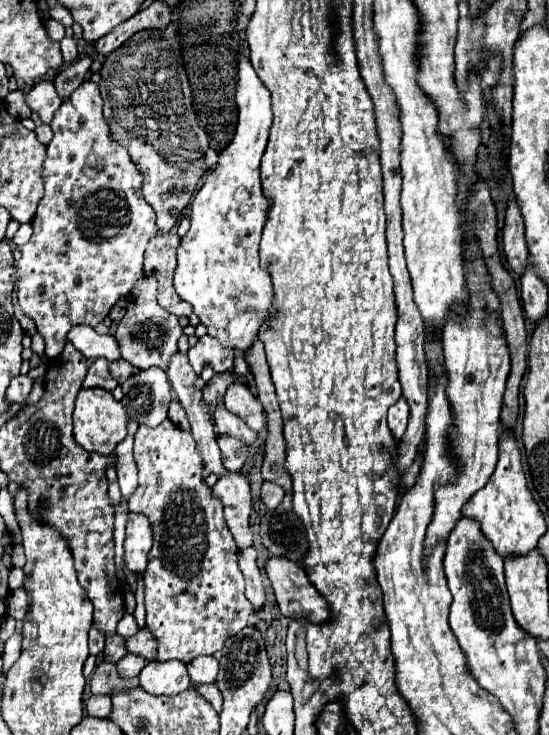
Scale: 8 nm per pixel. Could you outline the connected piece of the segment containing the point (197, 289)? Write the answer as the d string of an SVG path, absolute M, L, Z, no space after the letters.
M238 54L238 80L236 80L236 106L238 106L238 128L234 140L220 152L218 166L208 172L204 186L192 200L190 206L190 230L178 246L178 268L174 274L174 288L182 300L186 300L200 322L208 328L208 334L218 338L224 348L248 352L258 340L258 332L264 326L266 316L274 308L274 290L268 268L260 268L258 244L262 238L264 224L268 220L270 200L262 192L260 182L260 160L268 144L272 126L272 100L268 88L258 78L250 64L250 58Z

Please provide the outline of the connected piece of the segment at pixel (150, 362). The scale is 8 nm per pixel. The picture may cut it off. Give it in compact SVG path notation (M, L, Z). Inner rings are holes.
M152 274L140 276L134 290L132 290L132 296L128 298L128 302L130 302L128 310L116 330L122 358L128 360L138 370L146 370L152 366L166 370L170 356L174 356L178 352L176 342L182 336L182 326L178 324L178 318L158 306L156 290L158 290L158 282Z

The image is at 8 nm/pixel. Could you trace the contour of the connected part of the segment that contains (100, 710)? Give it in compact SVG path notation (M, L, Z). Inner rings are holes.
M90 696L86 702L86 714L94 718L108 718L110 714L110 696Z

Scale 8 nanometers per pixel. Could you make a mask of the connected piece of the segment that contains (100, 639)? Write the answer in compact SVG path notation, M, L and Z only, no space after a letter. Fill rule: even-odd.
M96 626L90 628L88 645L89 653L94 656L96 656L98 652L102 652L102 648L104 648L104 634L102 634Z

